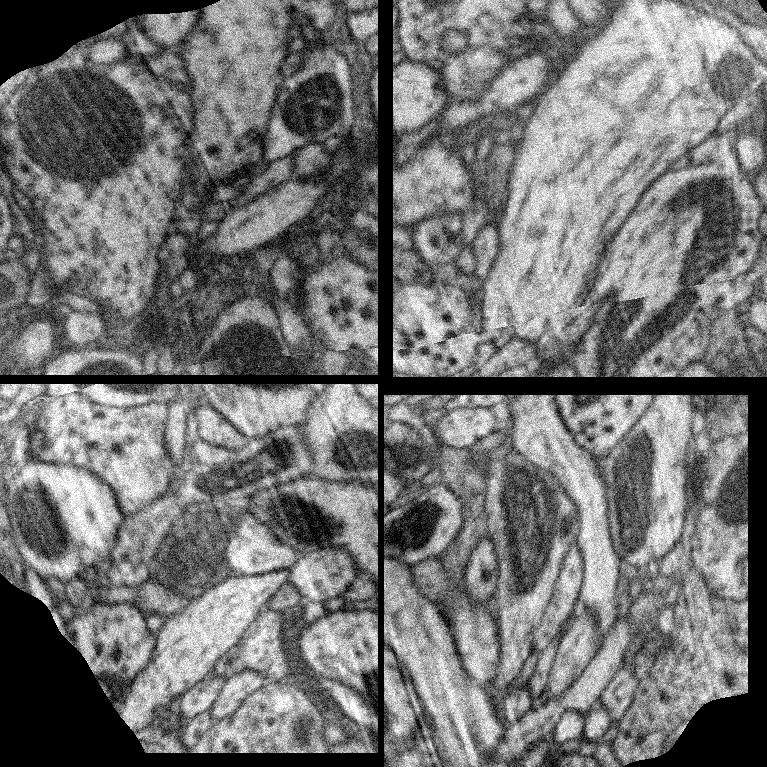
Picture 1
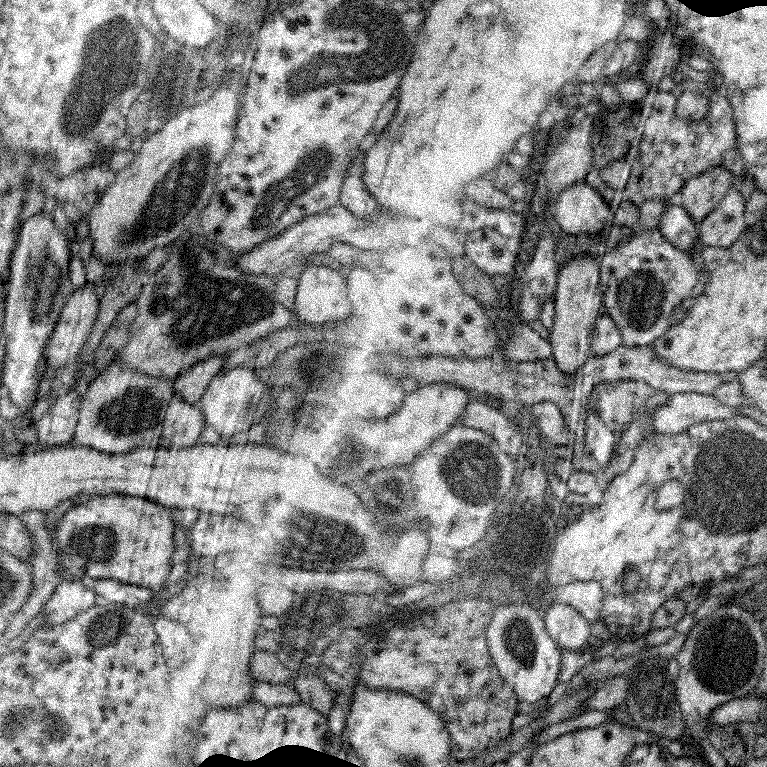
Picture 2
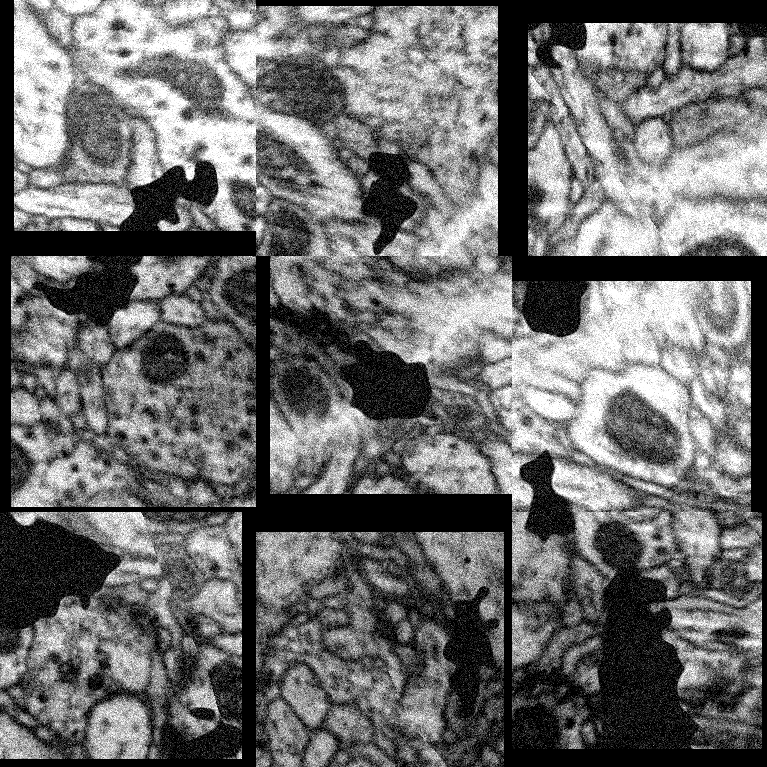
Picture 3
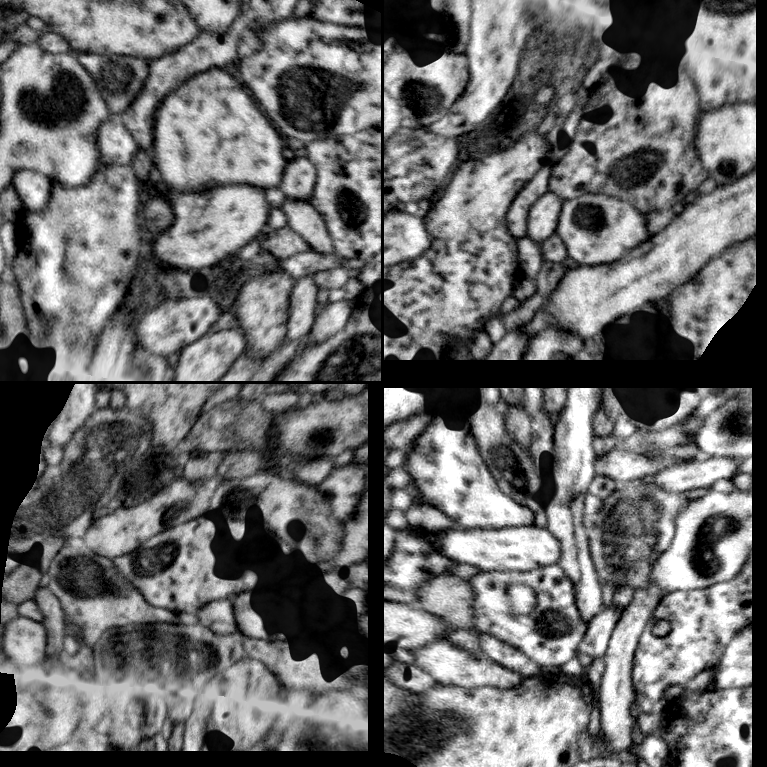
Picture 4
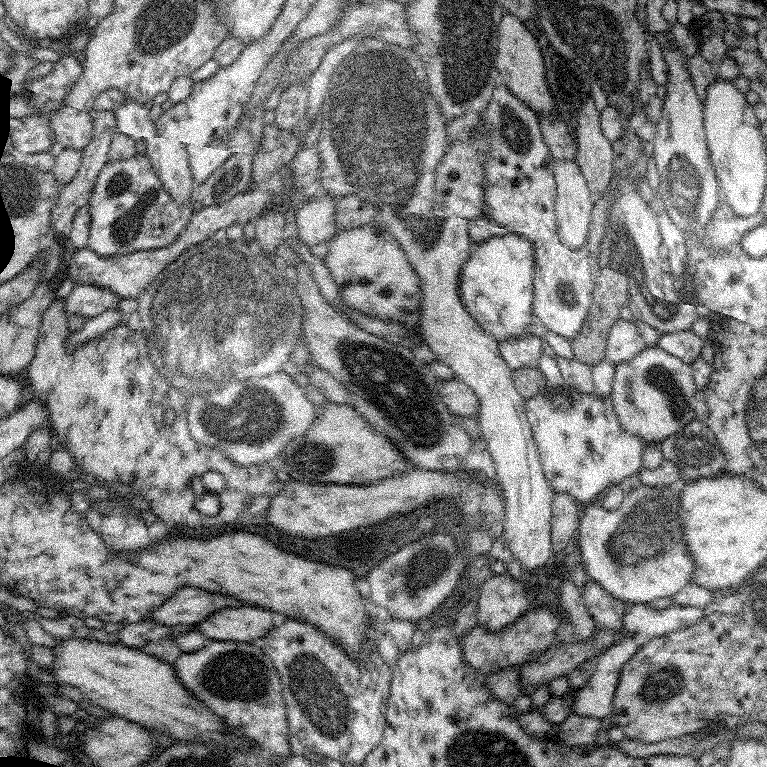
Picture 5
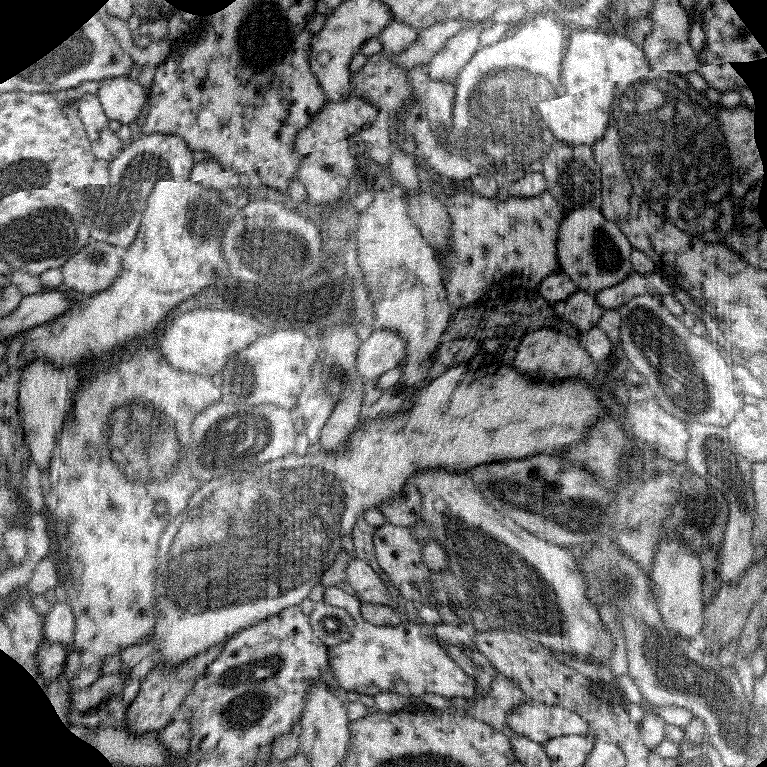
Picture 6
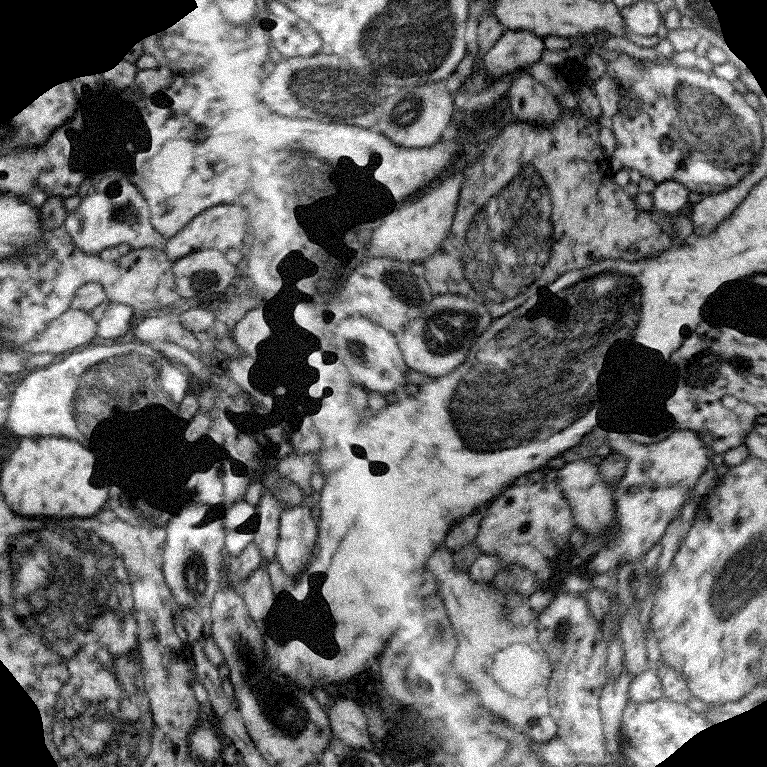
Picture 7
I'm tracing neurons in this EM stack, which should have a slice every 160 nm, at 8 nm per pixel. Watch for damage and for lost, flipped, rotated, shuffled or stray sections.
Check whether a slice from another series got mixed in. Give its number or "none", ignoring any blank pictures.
none

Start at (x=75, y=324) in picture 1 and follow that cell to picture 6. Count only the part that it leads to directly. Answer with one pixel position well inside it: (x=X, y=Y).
(x=91, y=269)

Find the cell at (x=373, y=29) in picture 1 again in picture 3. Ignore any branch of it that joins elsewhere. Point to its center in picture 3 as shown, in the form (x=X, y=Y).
(x=324, y=745)

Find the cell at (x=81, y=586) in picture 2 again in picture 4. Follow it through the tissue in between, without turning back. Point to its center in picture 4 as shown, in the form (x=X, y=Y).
(x=298, y=185)

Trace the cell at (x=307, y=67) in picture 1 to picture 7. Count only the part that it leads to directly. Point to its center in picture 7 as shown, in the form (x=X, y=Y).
(x=762, y=372)

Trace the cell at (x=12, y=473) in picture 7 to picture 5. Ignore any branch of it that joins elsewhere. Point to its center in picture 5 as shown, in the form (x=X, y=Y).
(x=732, y=524)

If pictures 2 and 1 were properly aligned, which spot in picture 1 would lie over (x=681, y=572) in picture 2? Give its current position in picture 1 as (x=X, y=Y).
(x=54, y=214)

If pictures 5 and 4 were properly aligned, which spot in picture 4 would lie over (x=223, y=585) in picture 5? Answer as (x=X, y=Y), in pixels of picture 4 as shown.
(x=505, y=200)

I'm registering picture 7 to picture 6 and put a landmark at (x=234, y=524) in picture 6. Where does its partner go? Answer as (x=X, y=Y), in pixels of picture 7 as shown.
(x=542, y=344)

